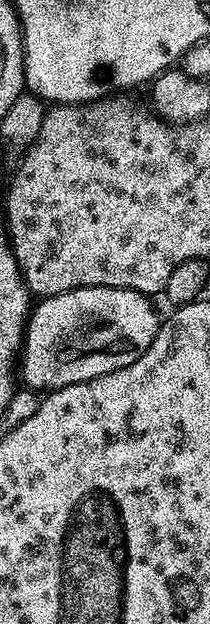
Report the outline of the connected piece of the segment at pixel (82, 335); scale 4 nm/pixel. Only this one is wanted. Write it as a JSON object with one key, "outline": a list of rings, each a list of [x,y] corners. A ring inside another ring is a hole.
{"outline":[[[91,286],[67,290],[63,294],[46,296],[36,301],[29,313],[29,322],[25,326],[25,338],[21,342],[19,353],[19,376],[30,389],[52,390],[71,386],[79,382],[87,382],[91,378],[99,378],[103,374],[111,374],[115,370],[123,370],[123,366],[131,366],[135,358],[142,356],[157,336],[159,315],[144,292],[136,292],[130,288],[108,288],[107,286]]]}

